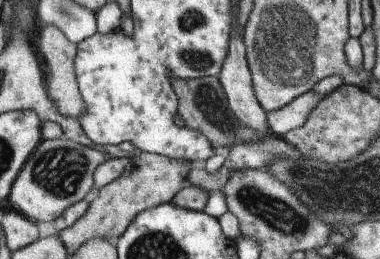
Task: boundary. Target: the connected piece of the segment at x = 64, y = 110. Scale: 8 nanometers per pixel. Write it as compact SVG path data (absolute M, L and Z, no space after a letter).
M39 25L39 27L43 30L39 31L37 48L39 48L39 52L43 55L45 66L47 66L47 78L45 78L44 84L45 92L48 97L50 96L53 106L62 117L73 119L78 122L80 115L86 112L86 106L78 91L73 68L76 45L69 42L67 38L65 38L65 35L54 26Z

